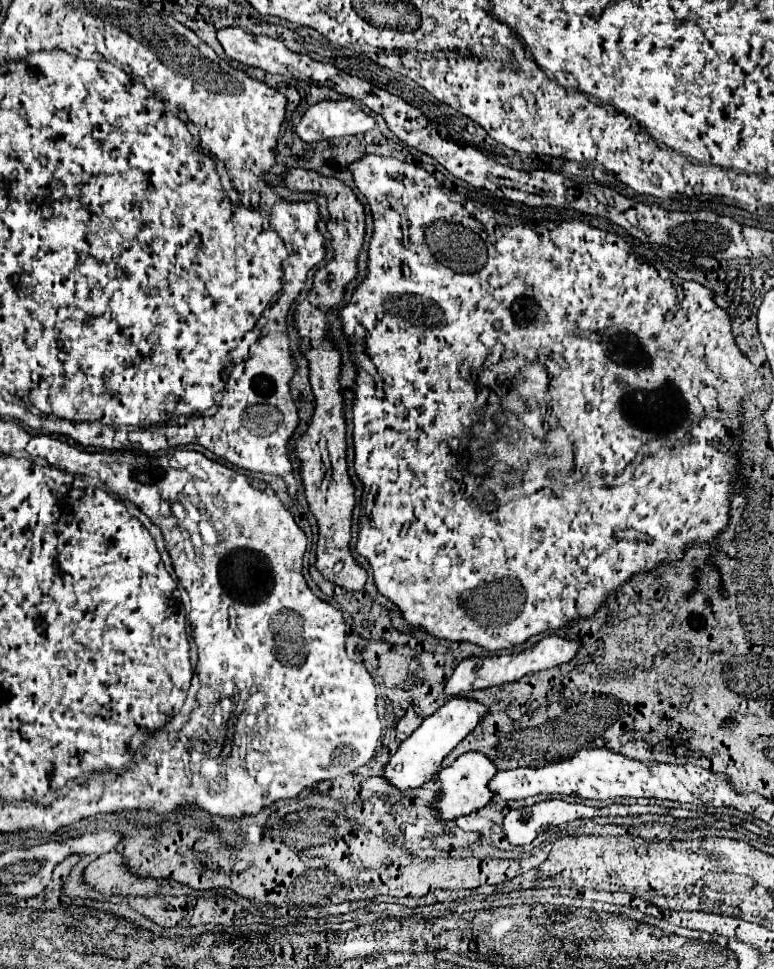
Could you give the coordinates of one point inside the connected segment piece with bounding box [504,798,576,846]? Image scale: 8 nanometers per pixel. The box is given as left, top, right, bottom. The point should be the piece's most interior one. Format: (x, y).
(521, 826)

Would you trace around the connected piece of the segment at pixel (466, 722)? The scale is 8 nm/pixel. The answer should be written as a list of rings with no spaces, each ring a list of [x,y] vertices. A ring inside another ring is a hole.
[[[464,696],[450,698],[442,708],[438,708],[432,716],[428,716],[408,740],[400,744],[398,752],[384,768],[384,776],[400,790],[416,788],[426,784],[428,780],[436,780],[438,772],[442,770],[444,758],[472,732],[472,728],[476,728],[476,724],[480,724],[486,718],[486,714],[488,714],[488,706],[480,704],[478,700],[464,698]]]

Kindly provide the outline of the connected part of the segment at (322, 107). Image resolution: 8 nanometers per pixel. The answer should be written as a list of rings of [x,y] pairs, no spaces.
[[[324,100],[306,110],[296,126],[296,134],[304,142],[366,134],[376,126],[376,120],[366,114],[354,100]]]

